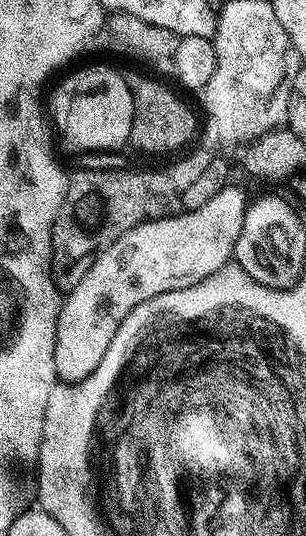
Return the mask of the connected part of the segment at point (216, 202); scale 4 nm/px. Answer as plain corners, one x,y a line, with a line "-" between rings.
229,186
214,194
206,206
198,206
198,210
181,210
176,216
161,220
145,219
105,248
60,305
53,352
57,381
77,384
89,376
94,366
102,362
110,338
114,338
134,306
142,306
142,302
158,294
194,286
229,263
242,230
245,207
243,194

